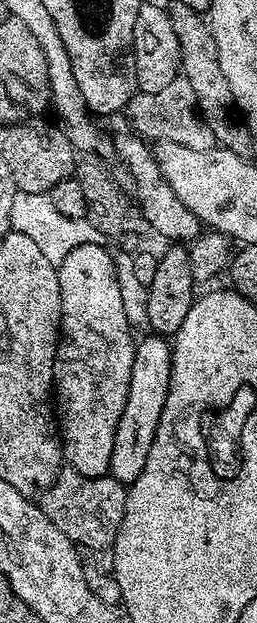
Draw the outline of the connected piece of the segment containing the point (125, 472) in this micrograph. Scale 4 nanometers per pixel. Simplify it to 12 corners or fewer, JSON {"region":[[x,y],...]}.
{"region":[[137,340],[109,478],[144,473],[170,388],[172,347]]}

